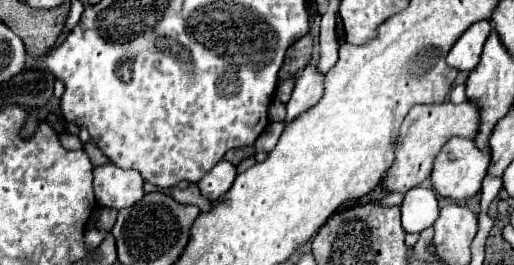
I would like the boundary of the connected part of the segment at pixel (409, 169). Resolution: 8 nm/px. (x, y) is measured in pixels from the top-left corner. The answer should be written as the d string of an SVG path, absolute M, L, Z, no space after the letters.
M442 102L432 106L414 106L400 128L396 158L382 180L382 190L408 192L410 188L420 186L420 182L424 182L430 176L432 162L442 150L442 146L454 136L472 140L478 132L478 124L480 124L480 112L472 102L462 102L458 106L454 106L452 102Z

